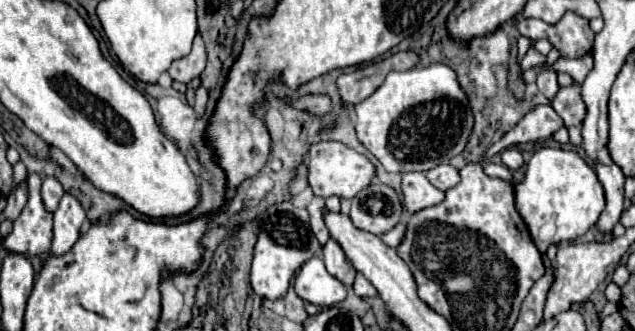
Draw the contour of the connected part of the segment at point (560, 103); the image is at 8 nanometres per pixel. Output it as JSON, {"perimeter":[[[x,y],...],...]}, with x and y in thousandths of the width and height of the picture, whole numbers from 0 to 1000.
{"perimeter":[[[906,248],[896,266],[880,266],[877,290],[868,302],[868,320],[887,356],[893,387],[896,381],[912,381],[921,356],[921,314],[915,308],[912,254],[906,254]]]}

